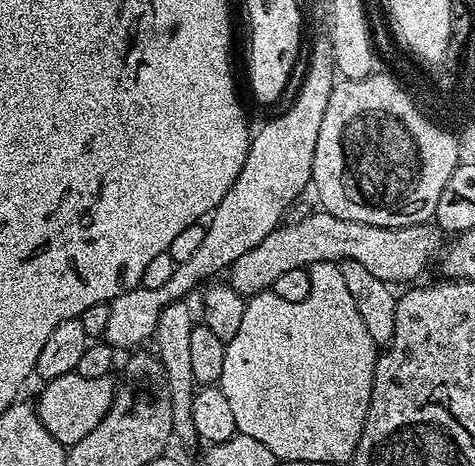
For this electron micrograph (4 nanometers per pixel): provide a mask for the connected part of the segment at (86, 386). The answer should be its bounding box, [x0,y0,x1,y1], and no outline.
[35,371,116,446]

